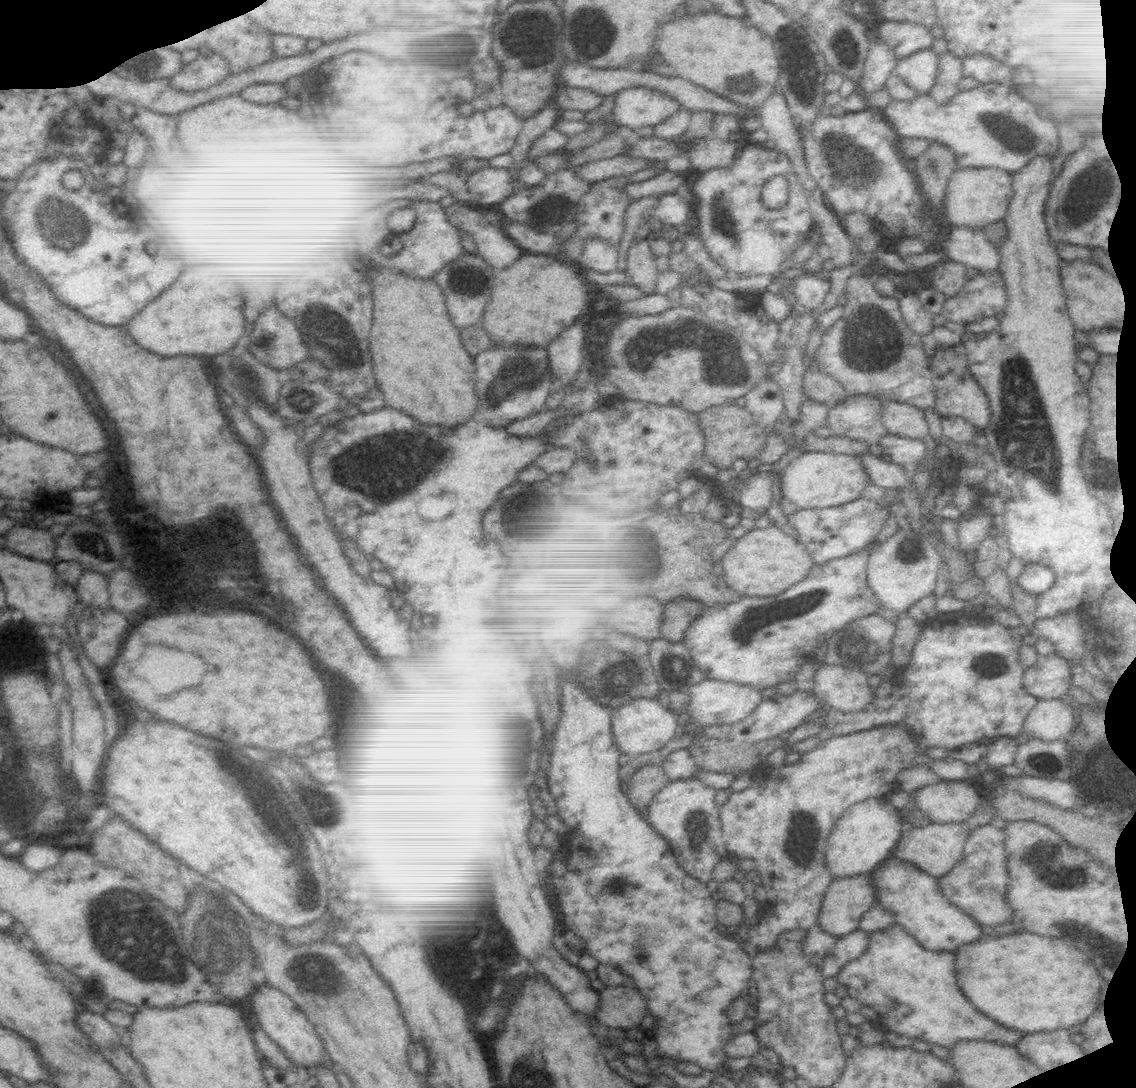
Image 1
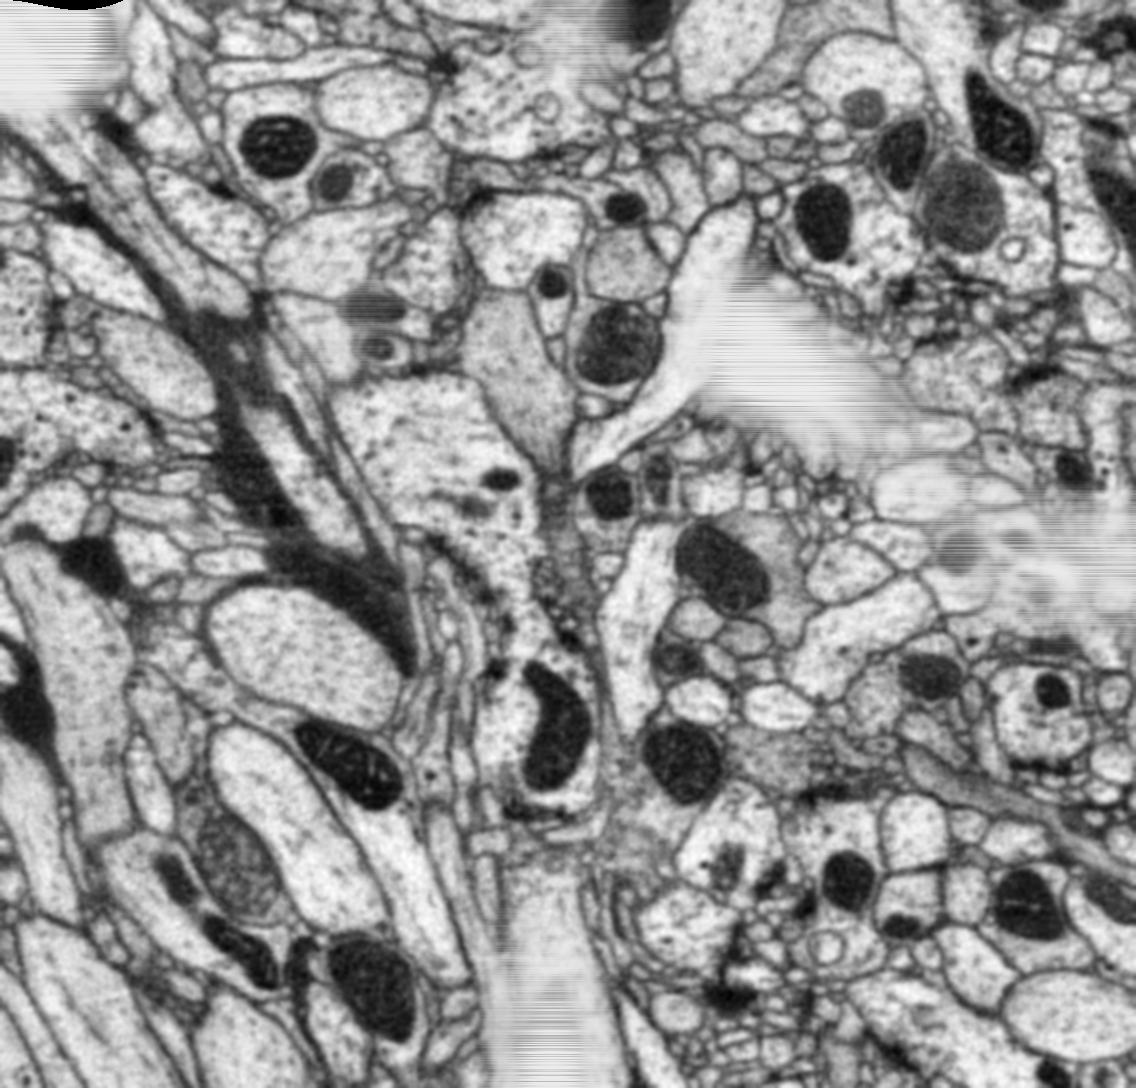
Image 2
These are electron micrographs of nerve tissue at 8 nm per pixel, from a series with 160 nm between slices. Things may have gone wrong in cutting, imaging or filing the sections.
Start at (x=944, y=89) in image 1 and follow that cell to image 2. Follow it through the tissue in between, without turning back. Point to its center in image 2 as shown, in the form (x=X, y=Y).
(x=1070, y=78)

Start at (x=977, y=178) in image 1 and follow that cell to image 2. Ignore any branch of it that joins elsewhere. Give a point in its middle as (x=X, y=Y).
(x=1084, y=238)

